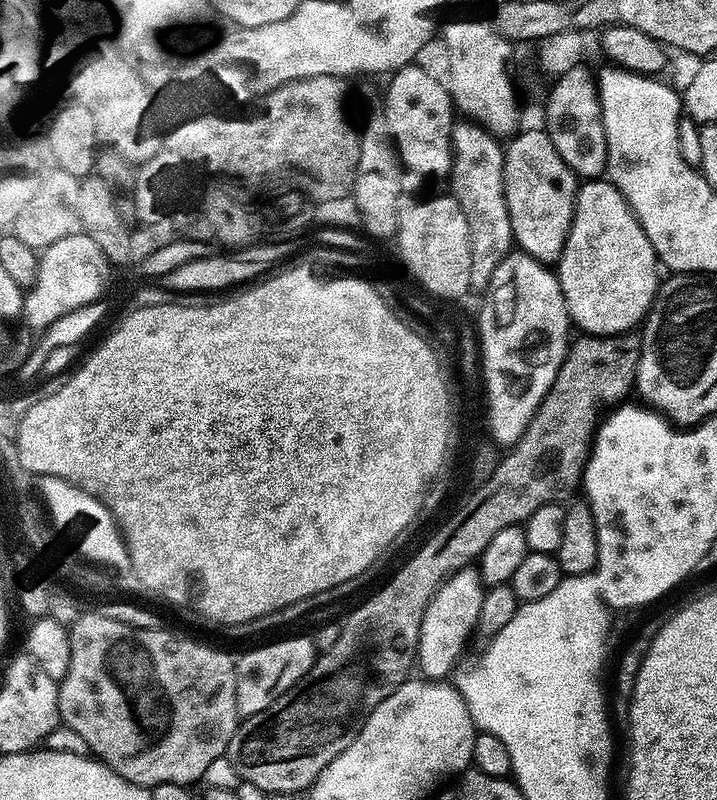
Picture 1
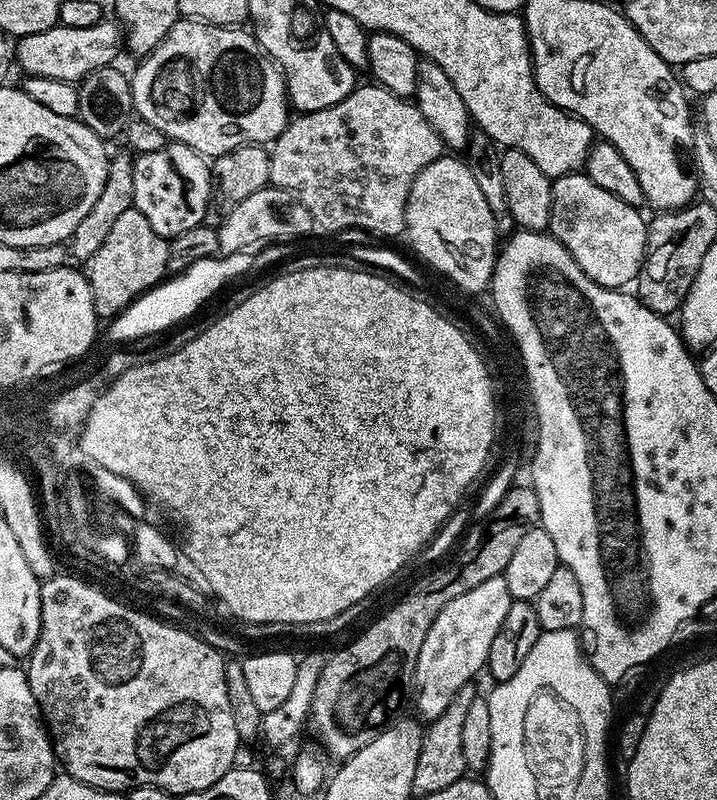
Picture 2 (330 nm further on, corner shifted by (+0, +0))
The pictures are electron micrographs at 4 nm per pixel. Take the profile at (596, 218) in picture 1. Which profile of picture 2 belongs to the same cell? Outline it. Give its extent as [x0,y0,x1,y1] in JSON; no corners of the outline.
[547,172,648,288]

